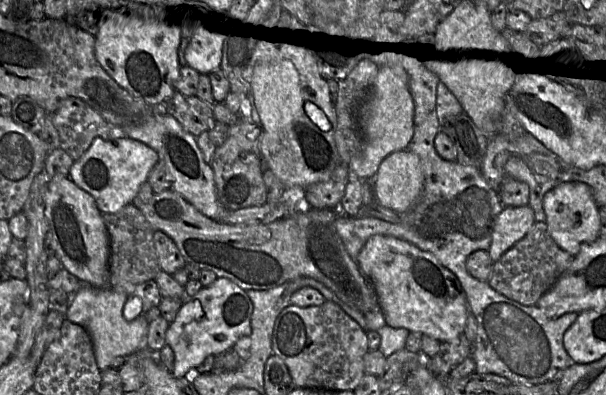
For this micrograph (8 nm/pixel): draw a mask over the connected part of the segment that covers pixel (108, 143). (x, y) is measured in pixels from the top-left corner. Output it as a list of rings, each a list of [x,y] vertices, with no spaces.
[[[119,133],[110,139],[95,138],[87,151],[72,165],[69,177],[93,197],[100,212],[112,214],[132,203],[157,162],[158,154],[154,149]]]

